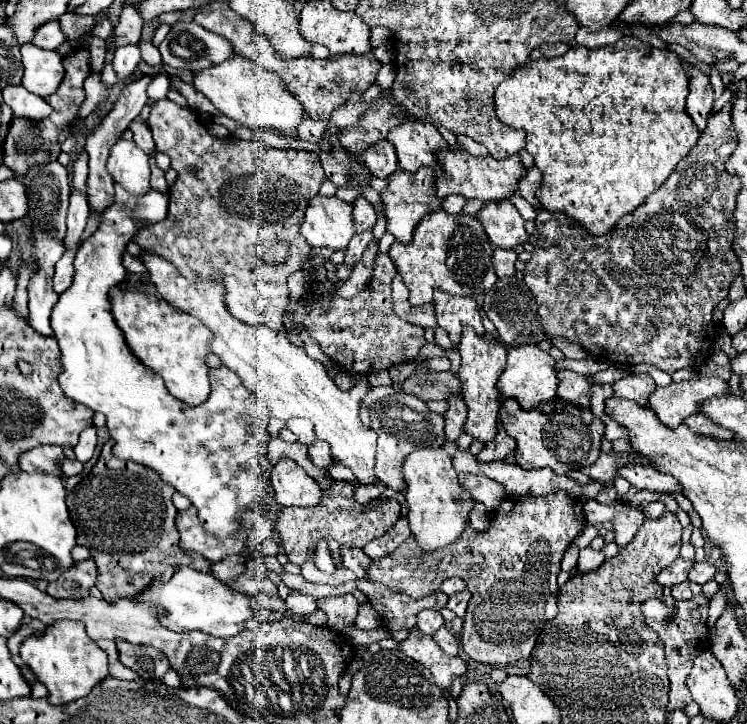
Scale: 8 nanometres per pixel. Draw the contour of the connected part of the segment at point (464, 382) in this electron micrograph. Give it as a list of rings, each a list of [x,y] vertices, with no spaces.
[[[463,328],[461,342],[459,342],[457,350],[461,354],[461,366],[459,366],[459,372],[455,376],[461,382],[463,400],[465,400],[467,410],[469,410],[463,432],[467,432],[469,436],[473,436],[481,442],[489,442],[497,434],[501,400],[499,400],[499,392],[497,392],[495,384],[499,380],[499,374],[503,372],[503,366],[505,366],[505,360],[507,360],[507,350],[503,348],[501,342],[497,342],[489,336],[479,338],[471,328]]]

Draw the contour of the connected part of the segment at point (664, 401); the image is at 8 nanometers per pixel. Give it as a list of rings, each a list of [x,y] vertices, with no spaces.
[[[695,376],[691,380],[671,382],[667,388],[657,388],[649,398],[649,406],[665,426],[677,428],[683,418],[699,412],[705,400],[727,396],[727,390],[727,382],[719,376]]]

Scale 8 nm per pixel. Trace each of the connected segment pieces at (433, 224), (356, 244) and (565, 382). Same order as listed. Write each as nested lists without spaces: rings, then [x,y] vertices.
[[[435,210],[427,214],[427,218],[419,222],[419,226],[415,226],[413,240],[409,244],[395,242],[389,250],[389,256],[403,276],[405,286],[409,288],[409,302],[413,306],[429,304],[433,300],[435,288],[453,296],[477,296],[481,292],[487,292],[497,282],[497,274],[491,264],[493,248],[483,226],[473,216],[449,216],[443,210]]]
[[[371,232],[355,234],[353,240],[351,240],[349,246],[347,246],[347,252],[345,252],[345,260],[343,260],[343,264],[355,266],[355,264],[361,260],[361,256],[363,256],[363,252],[365,252],[365,248],[367,248],[367,244],[369,244],[371,240],[373,240],[373,234],[371,234]]]
[[[559,370],[559,386],[557,398],[571,402],[575,406],[589,406],[589,388],[593,386],[585,376],[575,374],[571,370]]]

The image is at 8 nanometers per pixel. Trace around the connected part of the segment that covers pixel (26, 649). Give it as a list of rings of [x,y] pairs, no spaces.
[[[59,620],[45,628],[43,636],[31,636],[21,646],[21,658],[29,664],[39,682],[47,688],[47,700],[51,704],[69,704],[83,698],[91,688],[101,682],[107,672],[107,654],[87,636],[83,622]]]

